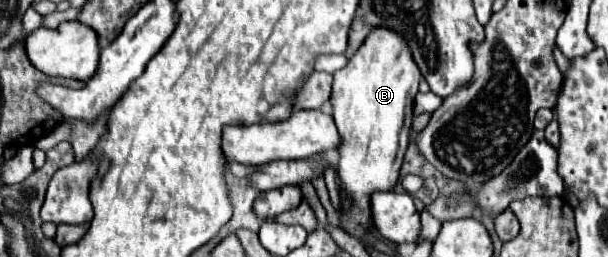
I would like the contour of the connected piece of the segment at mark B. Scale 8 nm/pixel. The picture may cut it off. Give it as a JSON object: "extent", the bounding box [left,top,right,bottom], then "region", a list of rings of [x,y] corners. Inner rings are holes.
{"extent":[330,29,420,241],"region":[[[372,29],[348,65],[334,73],[330,103],[340,133],[338,179],[342,189],[340,229],[350,237],[364,241],[372,231],[370,193],[394,191],[398,171],[408,147],[408,135],[414,119],[414,97],[418,93],[420,69],[412,59],[404,37],[390,29]]]}

